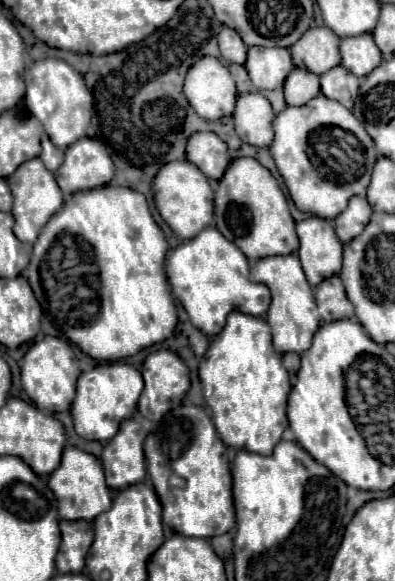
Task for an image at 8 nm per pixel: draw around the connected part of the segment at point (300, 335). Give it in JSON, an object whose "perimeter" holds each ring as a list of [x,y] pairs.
{"perimeter":[[[276,255],[276,257],[264,257],[258,259],[250,269],[250,279],[256,283],[264,283],[272,293],[272,303],[266,315],[266,321],[272,329],[272,341],[274,349],[284,355],[288,351],[302,353],[310,347],[310,341],[314,333],[320,327],[320,317],[314,301],[312,287],[306,281],[306,275],[302,273],[302,265],[296,255]]]}

